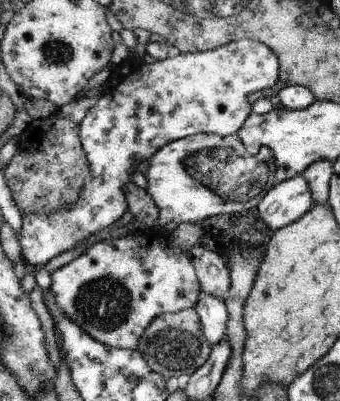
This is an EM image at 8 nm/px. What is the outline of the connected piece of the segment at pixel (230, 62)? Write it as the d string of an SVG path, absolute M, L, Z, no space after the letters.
M255 38L235 39L234 42L206 52L173 52L167 59L153 63L147 63L137 55L128 55L121 63L113 66L101 98L87 110L85 118L78 124L80 141L88 156L91 178L85 180L79 200L73 202L67 210L21 214L21 230L17 238L22 259L34 267L45 265L52 258L87 242L88 237L114 225L127 212L125 186L131 181L134 170L142 171L149 158L169 142L198 133L221 137L238 134L244 127L245 120L252 114L252 103L248 98L255 92L272 88L279 76L279 58L267 45Z

